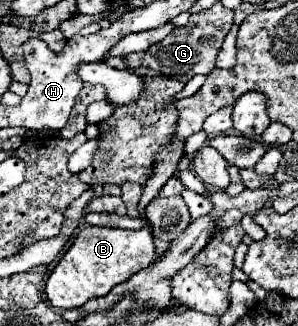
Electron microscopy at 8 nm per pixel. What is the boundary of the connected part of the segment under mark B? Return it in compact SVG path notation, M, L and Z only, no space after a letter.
M87 227L83 229L57 267L51 271L45 295L53 307L73 309L81 307L93 297L107 295L117 283L127 281L133 273L149 267L157 259L151 229L127 231L121 228Z

